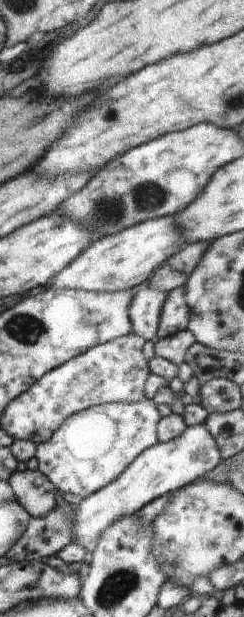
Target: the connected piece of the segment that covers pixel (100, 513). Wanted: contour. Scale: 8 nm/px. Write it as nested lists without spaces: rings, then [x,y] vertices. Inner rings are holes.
[[[205,425],[187,426],[174,440],[158,442],[141,452],[116,480],[75,505],[73,540],[86,549],[84,562],[89,564],[92,560],[93,550],[110,525],[123,517],[132,516],[155,498],[170,495],[194,482],[216,468],[220,461],[220,449]]]

